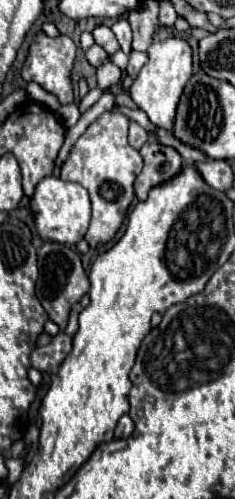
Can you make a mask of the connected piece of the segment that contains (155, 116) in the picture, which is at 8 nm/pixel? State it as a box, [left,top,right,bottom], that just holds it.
[130,37,192,129]

